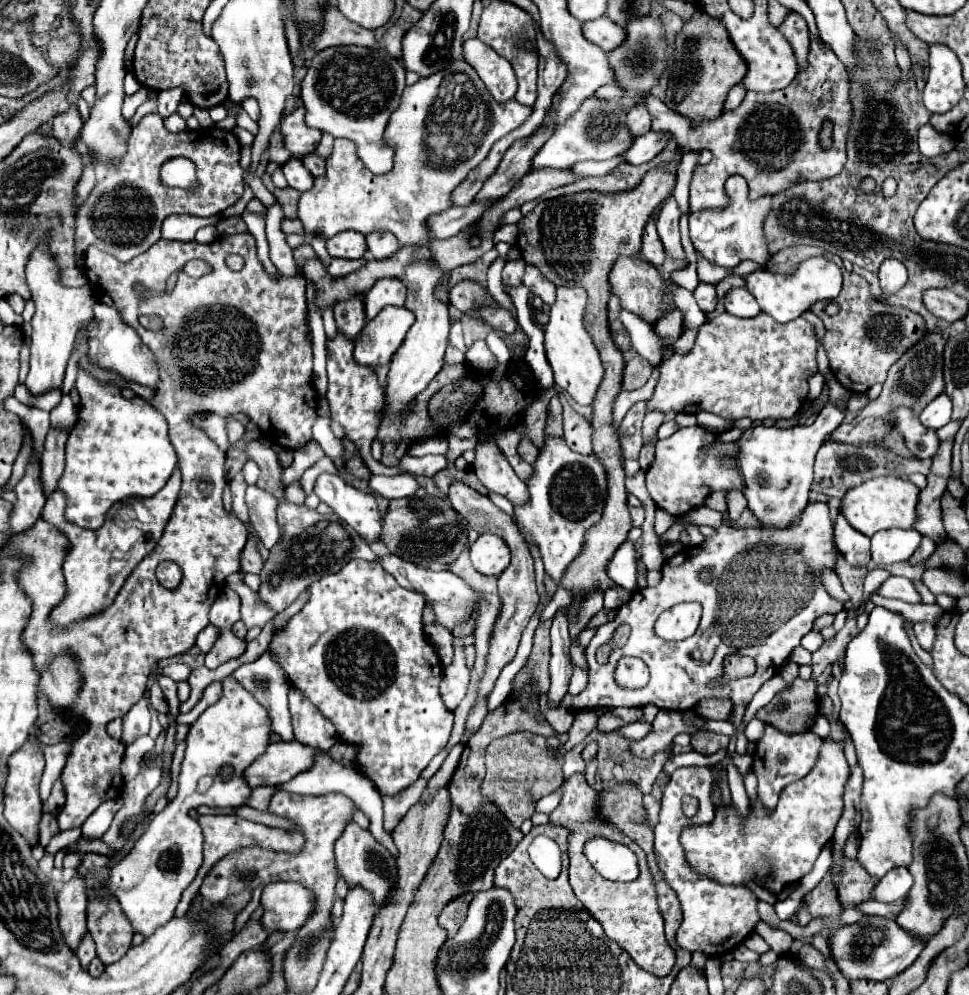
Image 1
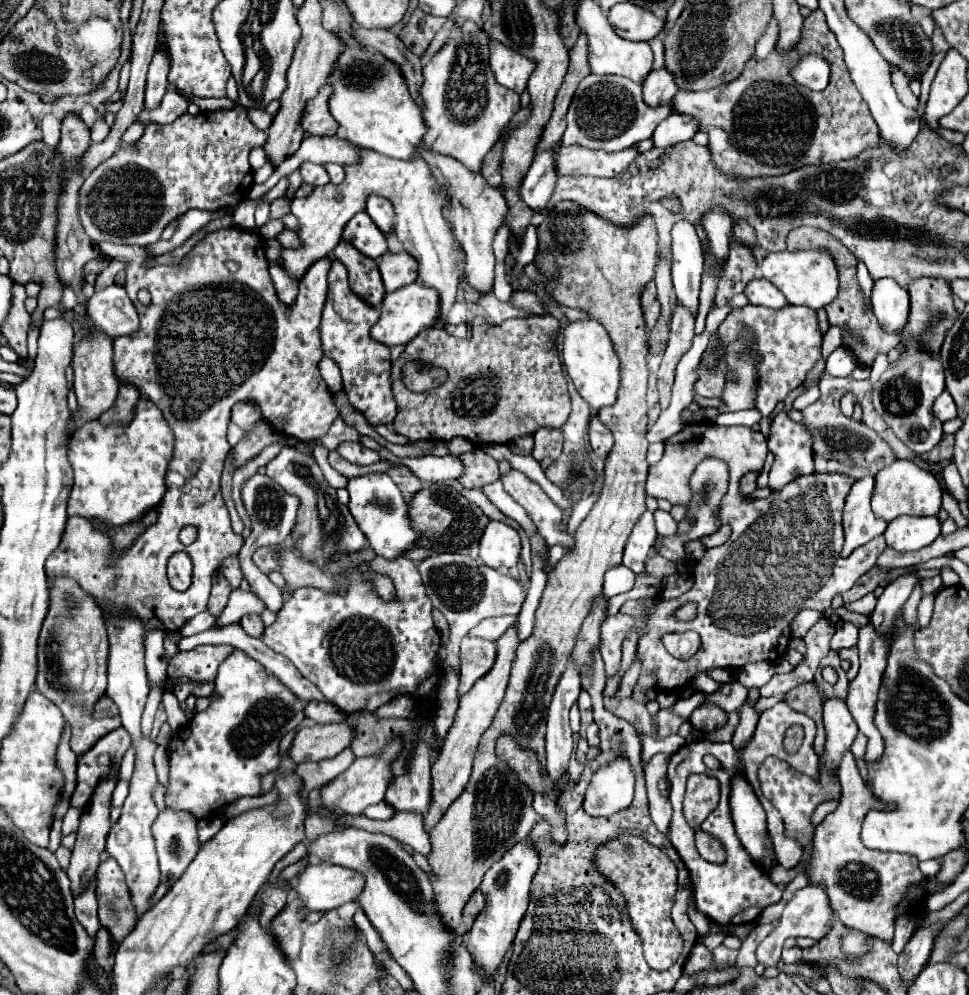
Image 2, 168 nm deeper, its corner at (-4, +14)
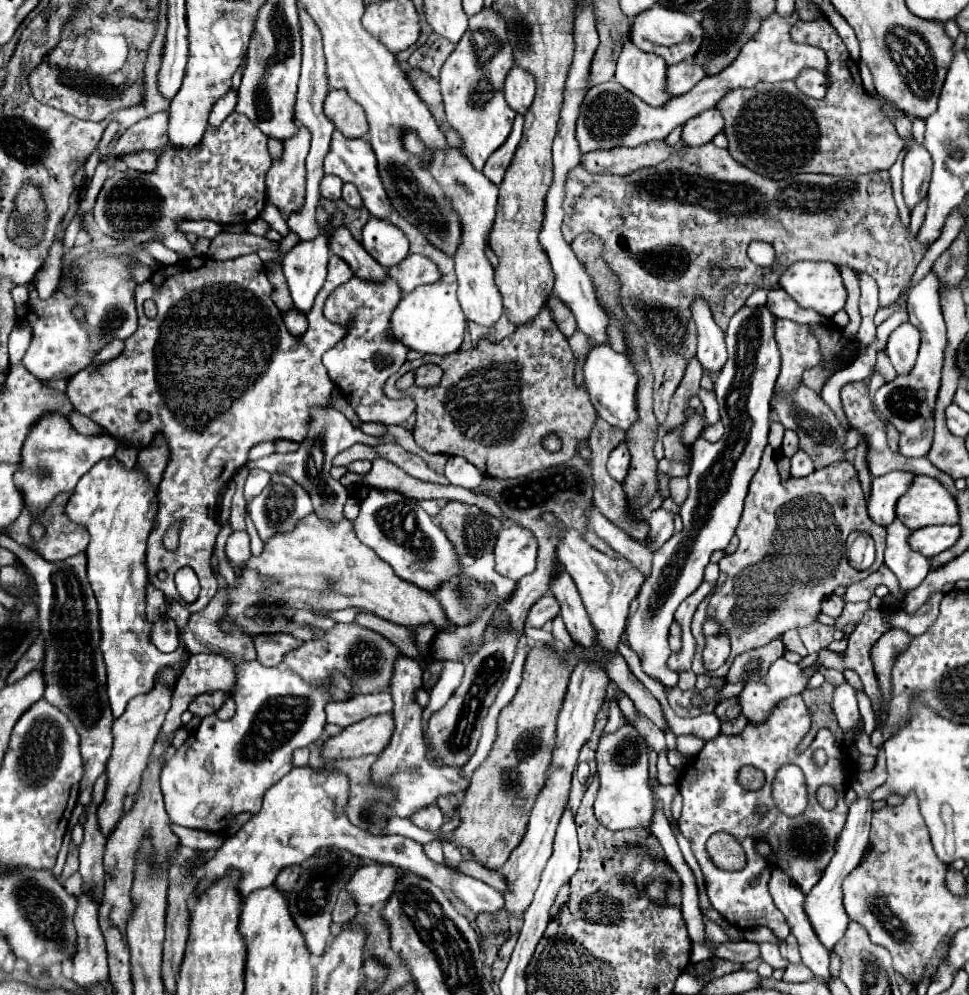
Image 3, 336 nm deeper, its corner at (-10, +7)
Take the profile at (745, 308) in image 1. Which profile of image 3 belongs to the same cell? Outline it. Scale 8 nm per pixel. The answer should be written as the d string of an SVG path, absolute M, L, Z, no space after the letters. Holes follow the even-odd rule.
M770 289L766 305L776 317L790 319L794 323L822 323L826 319L822 315L816 315L816 311L802 309L784 289Z

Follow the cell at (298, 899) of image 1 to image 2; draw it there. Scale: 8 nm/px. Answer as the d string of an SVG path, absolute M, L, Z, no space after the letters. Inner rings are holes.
M322 862L300 872L300 882L294 890L304 900L308 910L326 912L346 902L356 902L362 888L364 876L360 872Z

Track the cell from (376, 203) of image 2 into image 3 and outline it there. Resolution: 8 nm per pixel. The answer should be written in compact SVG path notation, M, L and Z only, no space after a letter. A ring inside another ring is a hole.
M334 131L332 135L332 143L330 143L330 151L324 159L324 173L328 175L338 175L344 181L350 181L358 187L364 207L370 211L370 215L378 217L378 219L386 219L394 209L392 203L386 195L386 189L380 181L378 175L378 163L376 163L376 155L370 147L370 143L366 139L346 139L344 135L340 135L340 131Z

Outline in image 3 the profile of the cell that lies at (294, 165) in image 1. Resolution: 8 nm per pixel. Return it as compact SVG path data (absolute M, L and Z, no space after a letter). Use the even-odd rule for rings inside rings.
M324 175L320 181L320 193L326 199L340 199L340 191L342 191L342 179L334 177L334 175Z

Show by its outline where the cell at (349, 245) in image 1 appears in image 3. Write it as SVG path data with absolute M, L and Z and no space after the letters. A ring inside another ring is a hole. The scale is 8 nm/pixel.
M368 219L362 229L362 245L386 269L408 255L406 235L386 219Z

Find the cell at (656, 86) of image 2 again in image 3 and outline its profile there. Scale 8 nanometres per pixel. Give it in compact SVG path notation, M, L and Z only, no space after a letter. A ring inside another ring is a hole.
M682 61L678 65L670 65L666 75L668 75L666 93L670 93L672 97L678 97L678 95L690 91L700 79L706 77L704 69L692 61Z

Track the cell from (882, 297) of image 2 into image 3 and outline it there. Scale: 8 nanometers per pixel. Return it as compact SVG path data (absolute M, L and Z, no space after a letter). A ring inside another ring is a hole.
M902 323L896 327L886 345L886 353L896 369L896 373L908 373L912 369L912 363L916 361L920 347L920 331L912 323Z

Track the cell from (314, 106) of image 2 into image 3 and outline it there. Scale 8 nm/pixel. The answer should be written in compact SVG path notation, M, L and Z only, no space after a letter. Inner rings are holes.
M334 89L326 95L324 113L334 123L334 129L344 137L362 137L368 133L364 109L356 101L348 99L344 89Z

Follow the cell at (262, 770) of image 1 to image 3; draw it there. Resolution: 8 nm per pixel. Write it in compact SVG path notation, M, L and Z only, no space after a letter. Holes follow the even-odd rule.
M390 713L362 719L322 743L322 759L354 759L360 755L378 755L390 741L394 719Z

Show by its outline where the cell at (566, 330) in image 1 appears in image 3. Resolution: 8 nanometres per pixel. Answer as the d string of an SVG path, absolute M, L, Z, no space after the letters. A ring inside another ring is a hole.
M608 343L596 345L586 355L582 373L584 373L584 387L590 395L596 415L600 419L608 421L610 425L616 425L626 431L632 425L632 421L636 421L636 417L638 417L636 415L636 401L634 401L638 375L634 375L634 369L632 369L628 357L622 353L616 353Z

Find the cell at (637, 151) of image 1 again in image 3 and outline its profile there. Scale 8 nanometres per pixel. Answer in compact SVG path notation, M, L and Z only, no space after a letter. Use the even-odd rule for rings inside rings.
M708 109L702 115L696 115L684 123L682 129L682 141L688 147L698 147L714 139L724 127L724 119L716 109Z

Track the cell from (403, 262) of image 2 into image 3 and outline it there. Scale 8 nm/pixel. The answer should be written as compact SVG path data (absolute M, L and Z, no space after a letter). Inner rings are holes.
M408 255L396 267L390 267L388 275L400 285L402 293L410 293L418 285L438 281L440 271L432 259L424 255Z

